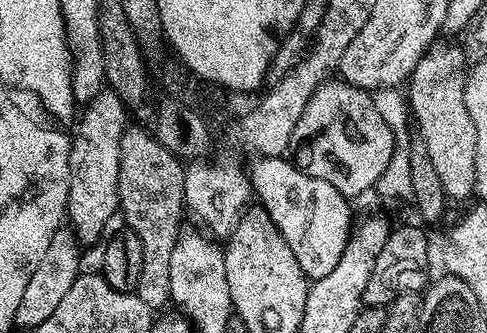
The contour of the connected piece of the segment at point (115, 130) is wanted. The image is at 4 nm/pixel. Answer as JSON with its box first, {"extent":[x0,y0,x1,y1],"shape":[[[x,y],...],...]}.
{"extent":[66,91,128,247],"shape":[[[112,91],[97,93],[91,101],[85,102],[83,109],[86,110],[83,113],[81,110],[70,142],[70,186],[66,216],[69,228],[74,230],[74,236],[78,238],[79,246],[86,247],[103,240],[107,232],[106,224],[119,212],[118,148],[122,132],[128,124],[128,109]]]}

